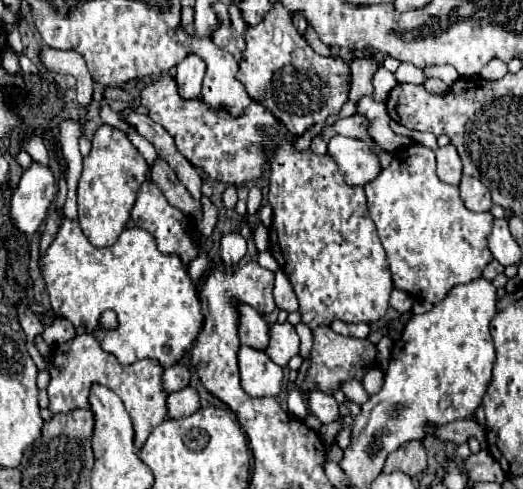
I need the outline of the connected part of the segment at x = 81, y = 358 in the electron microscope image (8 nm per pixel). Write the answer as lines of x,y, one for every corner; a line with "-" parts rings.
85,332
55,348
53,360
49,364
49,372
51,372
49,410
53,414
59,414
59,412
71,412
77,408
91,408
89,406
91,386
93,384
107,386
123,400
125,410
133,420
135,448
141,450
151,430
167,418
167,392
163,388
163,370
165,368
157,360
149,360
149,358
139,360
131,366
123,366
117,362
115,356
111,356
101,348
95,334

